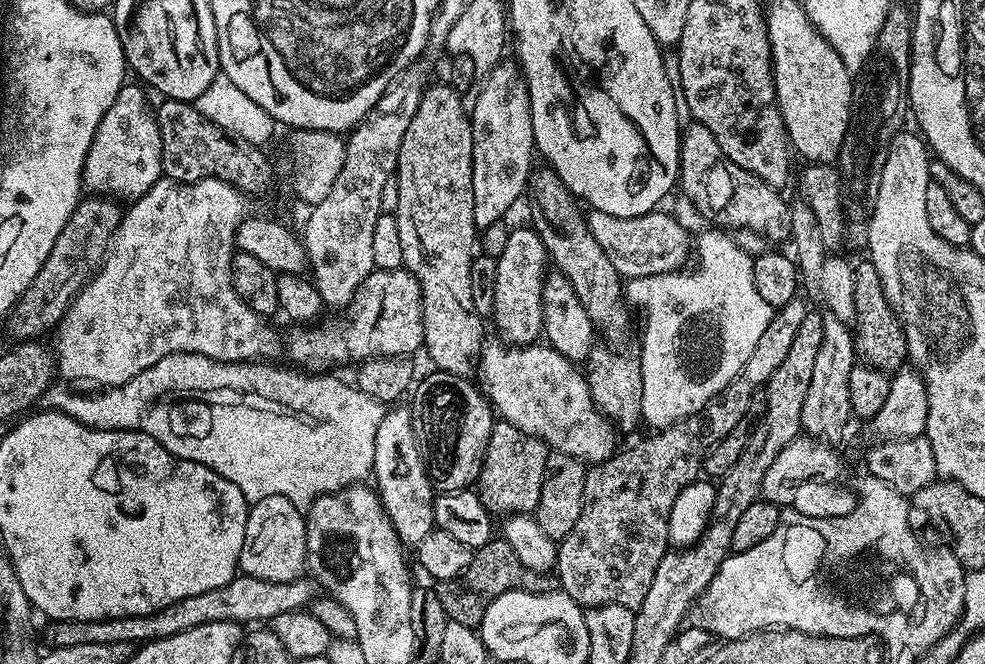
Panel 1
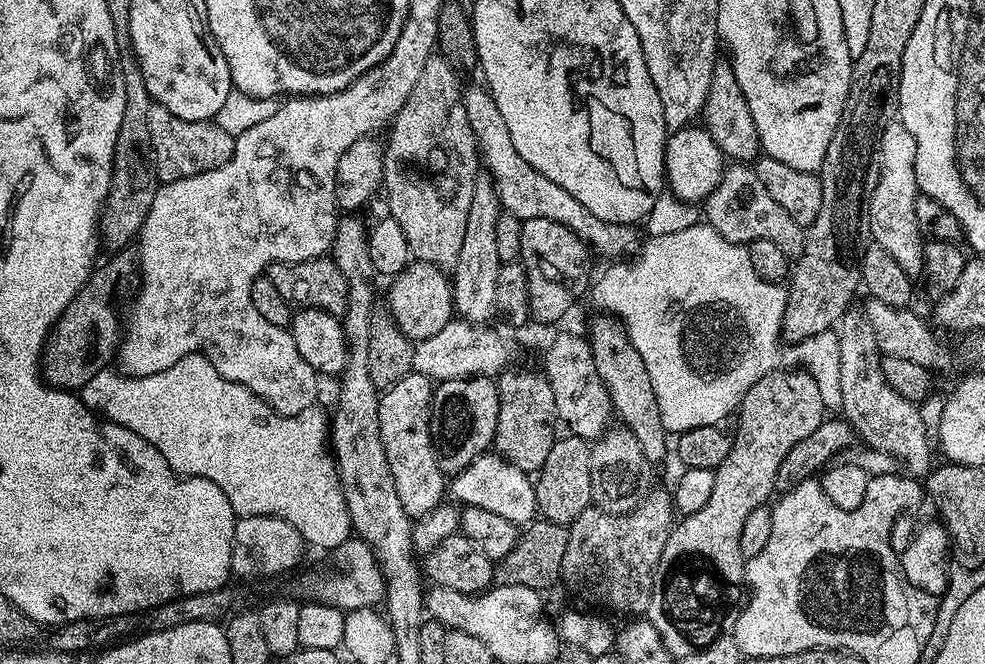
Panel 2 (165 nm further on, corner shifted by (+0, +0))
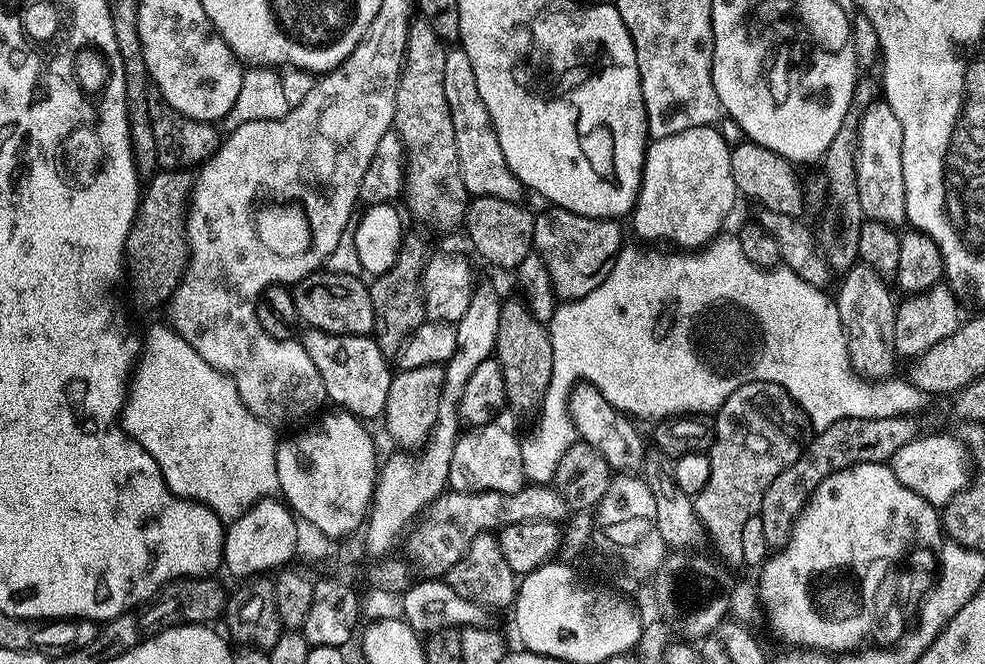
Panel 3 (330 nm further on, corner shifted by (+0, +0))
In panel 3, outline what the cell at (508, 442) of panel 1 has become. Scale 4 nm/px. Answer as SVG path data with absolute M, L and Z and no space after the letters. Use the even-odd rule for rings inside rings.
M505 299L498 314L498 338L495 359L500 361L506 382L506 401L516 408L535 409L550 386L554 350L545 324L538 322L523 299Z

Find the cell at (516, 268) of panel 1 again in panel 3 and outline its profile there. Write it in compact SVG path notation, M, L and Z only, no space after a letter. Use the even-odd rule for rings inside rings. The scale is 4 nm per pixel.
M548 206L545 209L544 213L536 216L534 222L534 252L542 258L542 262L546 262L546 270L550 270L550 278L557 297L567 302L590 294L590 290L598 290L598 286L606 282L606 274L614 270L616 257L620 255L620 249L626 244L624 232L619 228L619 223L616 220L599 220L582 214L574 214L570 210L555 206Z

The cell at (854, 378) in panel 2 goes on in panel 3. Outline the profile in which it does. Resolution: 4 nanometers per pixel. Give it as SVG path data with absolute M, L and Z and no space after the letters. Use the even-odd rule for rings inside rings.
M859 262L843 273L841 280L844 281L840 284L840 293L835 293L834 303L840 315L844 337L848 339L848 353L853 368L866 378L891 377L892 366L898 362L894 342L898 304L892 301L893 289L889 281L870 266Z

